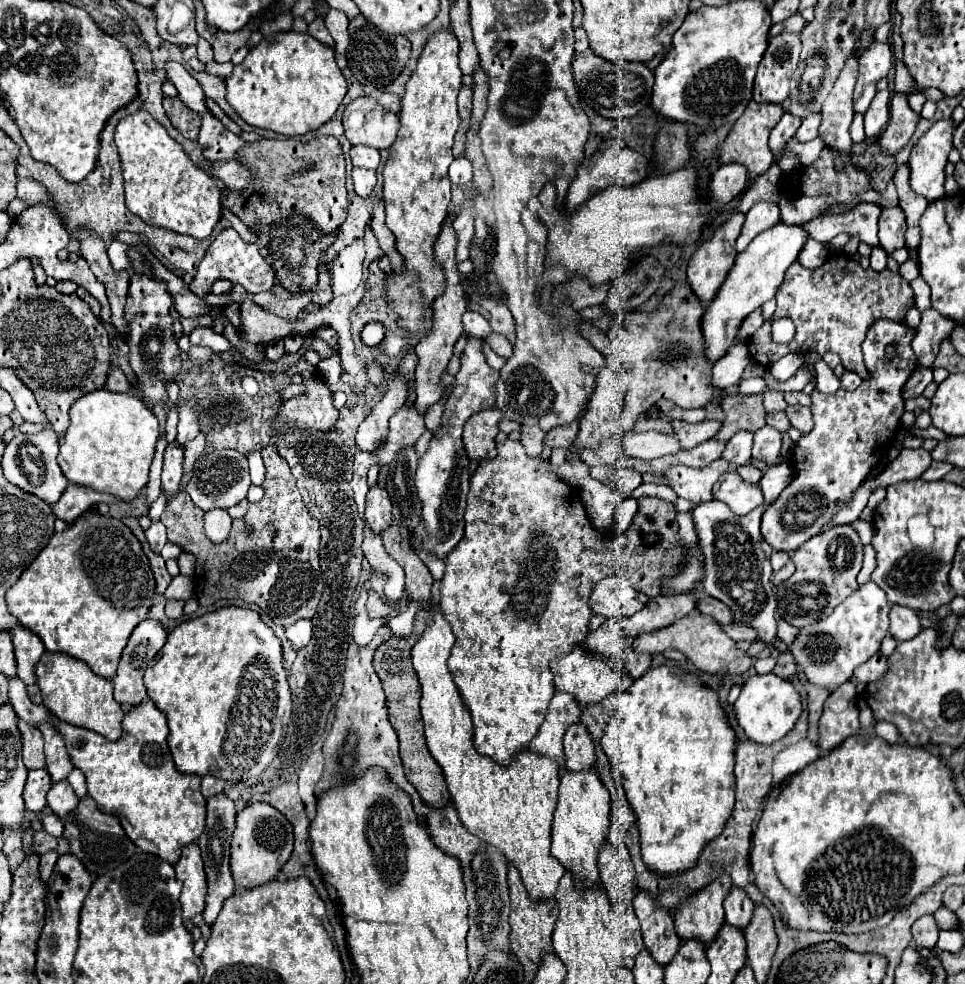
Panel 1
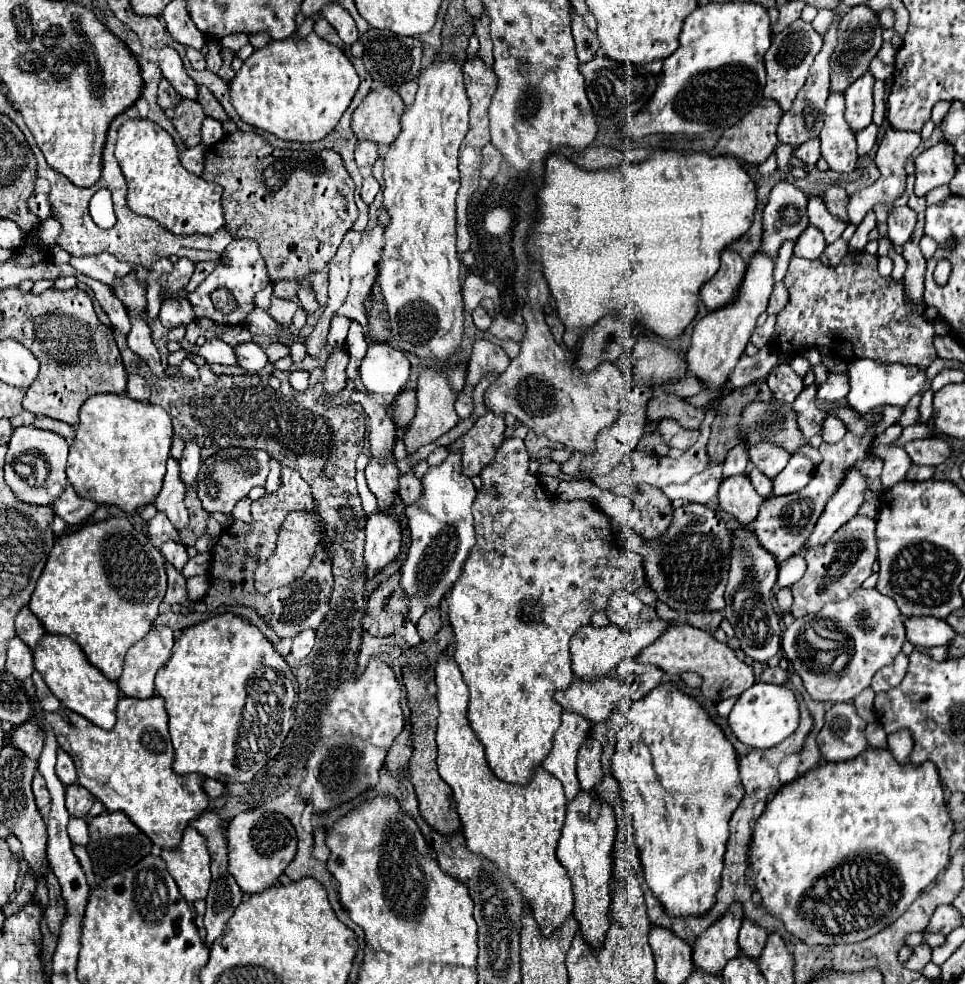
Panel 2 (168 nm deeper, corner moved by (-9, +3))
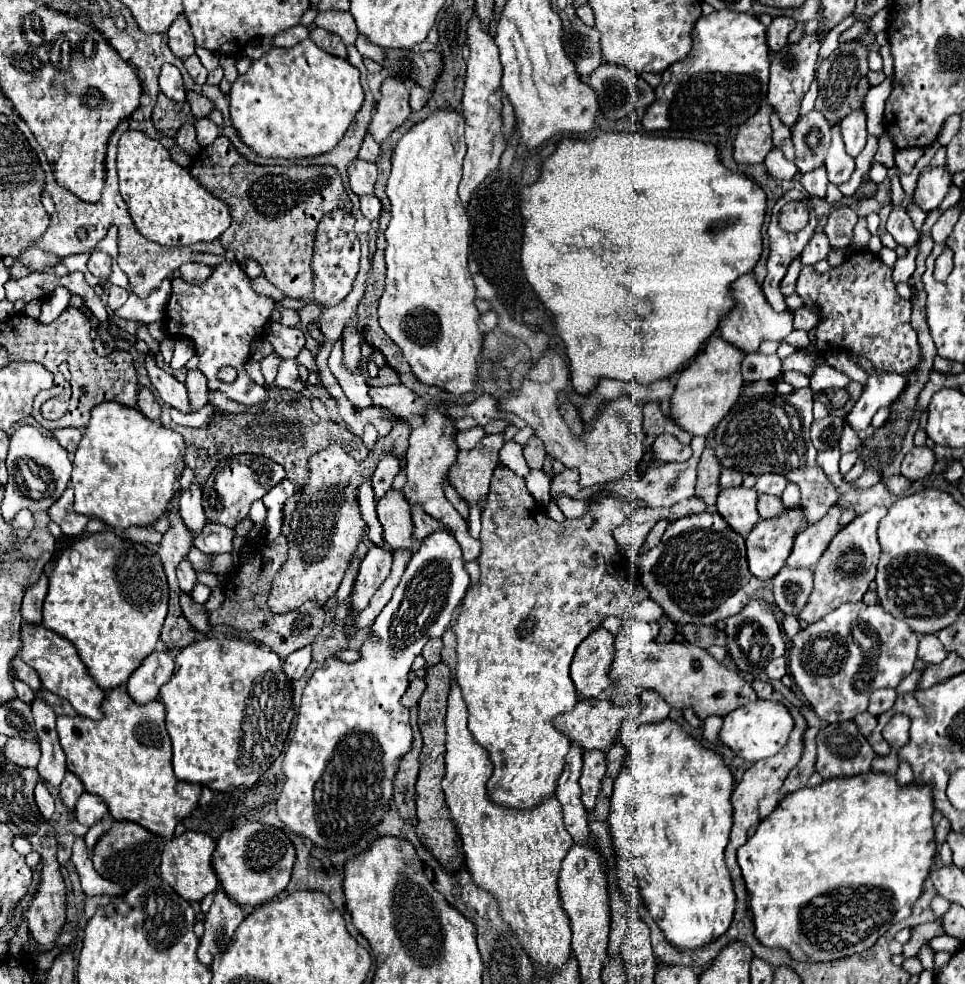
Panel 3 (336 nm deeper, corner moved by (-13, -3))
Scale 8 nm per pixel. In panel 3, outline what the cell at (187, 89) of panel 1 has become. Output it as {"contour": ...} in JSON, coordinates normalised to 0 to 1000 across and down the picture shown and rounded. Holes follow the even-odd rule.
{"contour":[[[171,64],[167,68],[167,76],[165,76],[165,86],[167,86],[167,92],[179,101],[179,103],[194,103],[192,99],[192,86],[190,86],[190,78],[185,74],[185,70],[177,64]]]}

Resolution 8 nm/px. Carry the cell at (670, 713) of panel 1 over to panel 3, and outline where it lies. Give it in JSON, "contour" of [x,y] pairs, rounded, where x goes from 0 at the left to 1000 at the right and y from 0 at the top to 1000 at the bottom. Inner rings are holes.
{"contour":[[[687,731],[683,735],[662,737],[644,786],[637,792],[631,838],[641,887],[648,881],[658,885],[664,912],[675,932],[702,964],[722,964],[737,958],[755,944],[760,934],[762,908],[749,875],[760,836],[758,806],[760,788],[751,771],[714,749],[704,735]]]}

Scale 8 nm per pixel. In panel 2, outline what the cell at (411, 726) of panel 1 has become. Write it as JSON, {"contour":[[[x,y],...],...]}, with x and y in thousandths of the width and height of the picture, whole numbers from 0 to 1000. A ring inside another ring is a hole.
{"contour":[[[457,637],[457,641],[451,645],[449,651],[436,651],[432,658],[424,658],[416,664],[413,668],[413,676],[416,676],[416,684],[418,684],[418,692],[422,698],[422,714],[426,718],[426,739],[428,739],[428,769],[424,775],[424,786],[426,786],[426,796],[430,800],[432,806],[432,814],[434,814],[434,824],[438,828],[438,832],[455,847],[459,849],[469,849],[474,847],[476,840],[476,828],[472,824],[472,816],[469,816],[469,808],[467,808],[467,800],[455,790],[453,786],[453,757],[451,757],[451,739],[453,739],[453,729],[455,729],[455,721],[453,721],[453,710],[451,710],[451,676],[455,672],[455,666],[459,666],[465,655],[472,651],[467,637]]]}

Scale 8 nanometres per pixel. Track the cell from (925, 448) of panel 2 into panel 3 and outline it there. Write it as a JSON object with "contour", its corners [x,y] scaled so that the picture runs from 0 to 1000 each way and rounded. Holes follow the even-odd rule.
{"contour":[[[961,452],[946,454],[934,471],[934,483],[942,485],[944,489],[950,489],[950,487],[961,485],[967,473],[969,473],[969,460]]]}

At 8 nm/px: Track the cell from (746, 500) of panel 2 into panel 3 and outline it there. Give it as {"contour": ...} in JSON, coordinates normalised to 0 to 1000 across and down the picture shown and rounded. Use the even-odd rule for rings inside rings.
{"contour":[[[755,495],[747,497],[743,511],[743,519],[747,525],[755,532],[755,536],[770,546],[784,534],[787,521],[784,521],[784,499],[774,495]]]}

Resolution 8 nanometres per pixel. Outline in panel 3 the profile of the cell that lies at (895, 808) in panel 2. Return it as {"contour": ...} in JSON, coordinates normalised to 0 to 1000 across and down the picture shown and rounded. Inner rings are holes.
{"contour":[[[898,784],[813,808],[764,865],[778,912],[782,952],[795,962],[816,964],[826,977],[863,977],[894,968],[923,940],[942,932],[971,867],[965,804],[967,798],[932,798],[925,786]]]}

